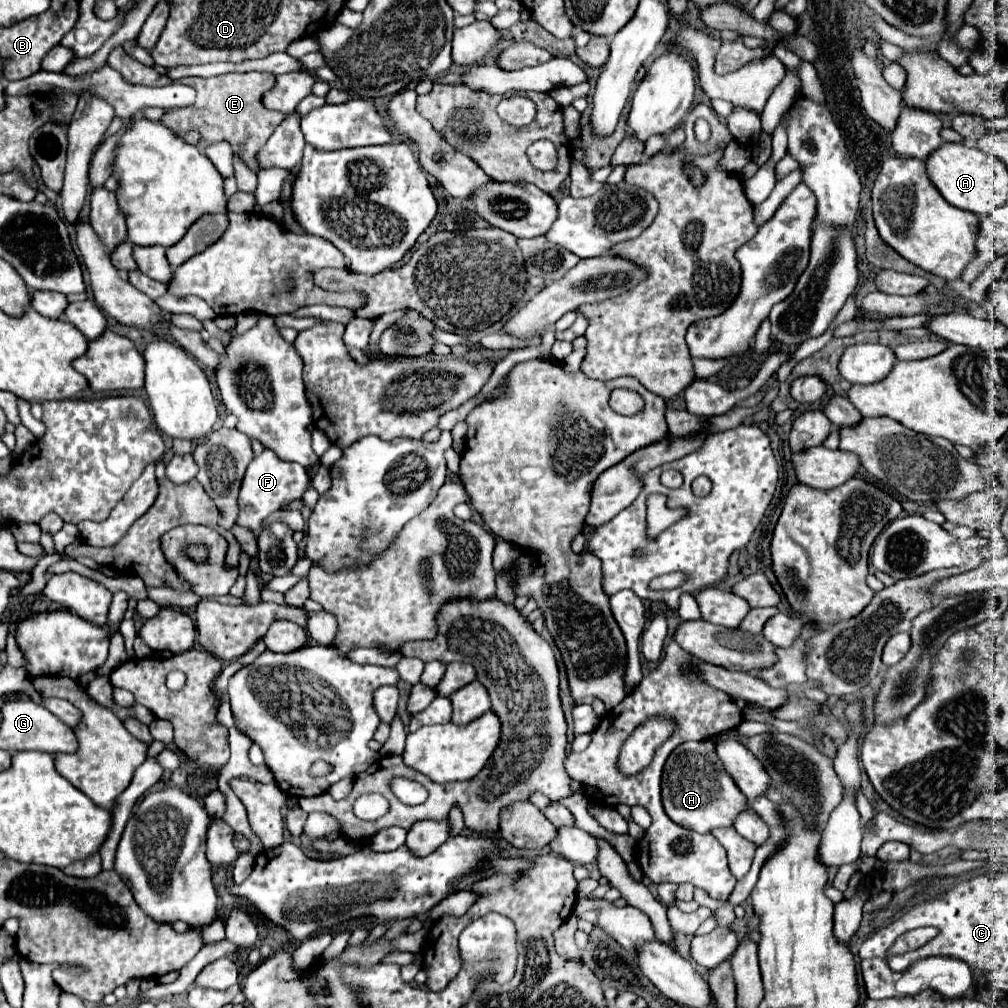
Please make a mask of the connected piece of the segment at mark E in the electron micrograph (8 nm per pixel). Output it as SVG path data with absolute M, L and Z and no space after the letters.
M227 73L219 77L187 77L181 83L193 87L197 91L197 101L191 107L167 111L163 117L163 125L173 131L189 131L191 127L199 129L203 135L203 143L199 143L199 151L217 141L229 141L233 151L243 157L243 161L255 169L255 151L267 143L275 127L285 119L285 113L265 109L261 99L275 85L275 75L271 73Z

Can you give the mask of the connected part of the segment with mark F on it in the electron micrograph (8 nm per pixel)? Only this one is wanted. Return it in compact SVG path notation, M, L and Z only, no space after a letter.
M265 447L263 453L255 455L247 467L243 487L239 493L239 507L241 507L239 525L259 533L263 529L263 525L261 525L263 517L267 517L273 511L279 511L281 505L285 505L289 501L301 499L305 489L307 489L307 469L301 467L299 463L289 463L289 461L279 459L275 455L275 451Z

